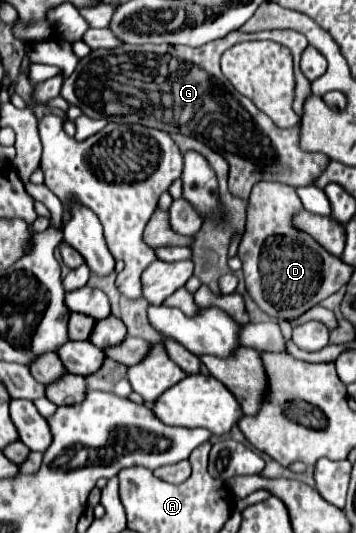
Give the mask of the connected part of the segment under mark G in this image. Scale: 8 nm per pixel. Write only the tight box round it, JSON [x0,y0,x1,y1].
[62,31,328,199]

